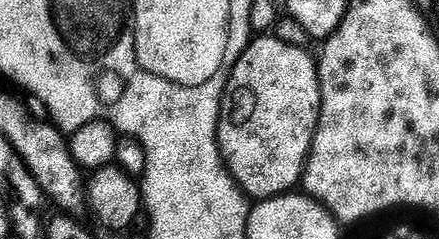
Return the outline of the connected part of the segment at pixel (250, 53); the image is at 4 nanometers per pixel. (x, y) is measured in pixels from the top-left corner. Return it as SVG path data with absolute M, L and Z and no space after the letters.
M265 34L254 39L237 59L225 84L225 94L221 97L221 116L217 120L217 144L221 147L221 159L236 180L237 187L246 197L257 202L292 193L296 189L293 187L302 183L313 135L317 133L317 120L321 117L318 61L314 57L312 60L303 49L285 40L276 40L275 37Z

